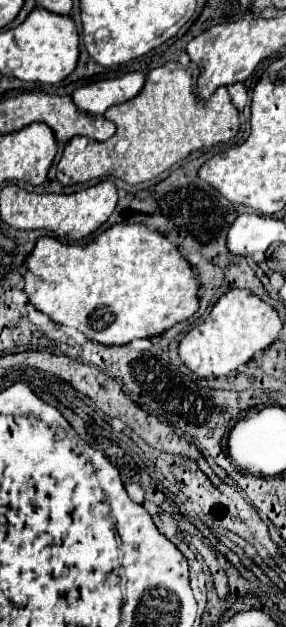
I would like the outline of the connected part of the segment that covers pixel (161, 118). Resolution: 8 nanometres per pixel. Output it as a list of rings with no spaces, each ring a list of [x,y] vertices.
[[[167,62],[165,66],[151,70],[145,78],[145,86],[135,98],[117,106],[111,106],[105,112],[105,118],[117,126],[117,132],[109,140],[95,142],[85,136],[73,136],[67,142],[61,154],[61,160],[57,164],[57,180],[63,186],[67,186],[67,184],[89,182],[99,176],[115,176],[127,184],[137,184],[137,182],[145,182],[159,176],[163,170],[171,168],[175,162],[187,158],[195,150],[201,150],[201,148],[205,150],[219,142],[231,140],[239,130],[239,112],[233,108],[227,88],[217,88],[211,98],[197,100],[193,92],[195,82],[197,82],[197,66],[193,64],[181,66],[179,62]]]

